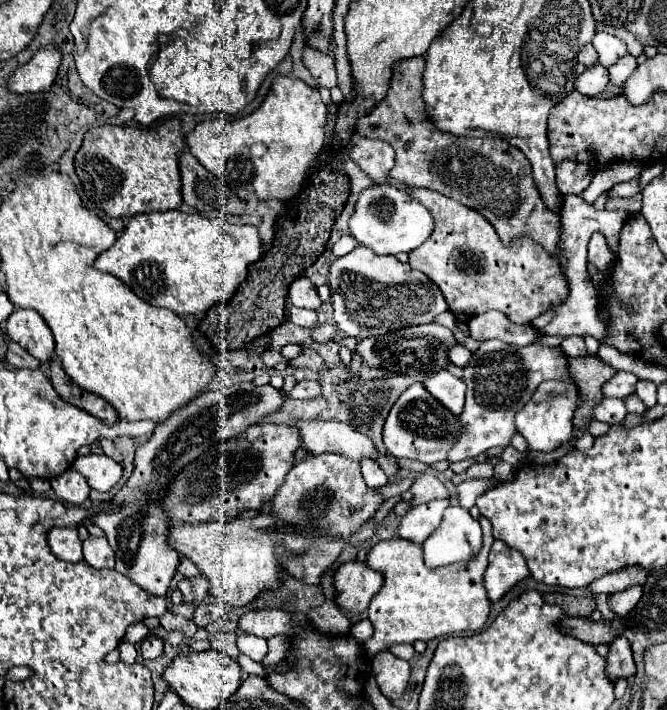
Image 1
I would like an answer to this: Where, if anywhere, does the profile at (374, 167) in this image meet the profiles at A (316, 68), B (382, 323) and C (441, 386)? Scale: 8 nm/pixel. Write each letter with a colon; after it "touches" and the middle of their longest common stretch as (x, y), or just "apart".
A: apart
B: apart
C: apart

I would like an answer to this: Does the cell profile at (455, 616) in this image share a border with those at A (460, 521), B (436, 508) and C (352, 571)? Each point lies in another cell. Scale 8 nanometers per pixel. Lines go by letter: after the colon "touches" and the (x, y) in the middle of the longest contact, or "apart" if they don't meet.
A: touches (457, 561)
B: touches (408, 539)
C: touches (382, 581)

